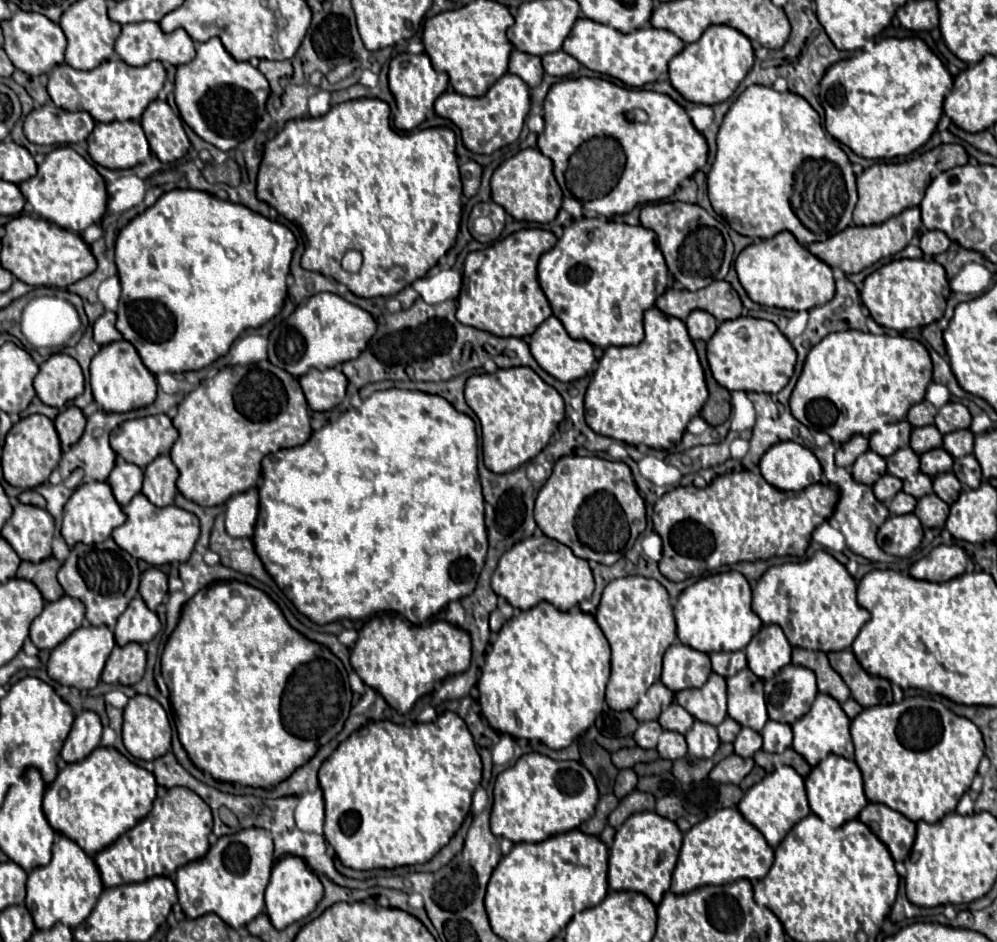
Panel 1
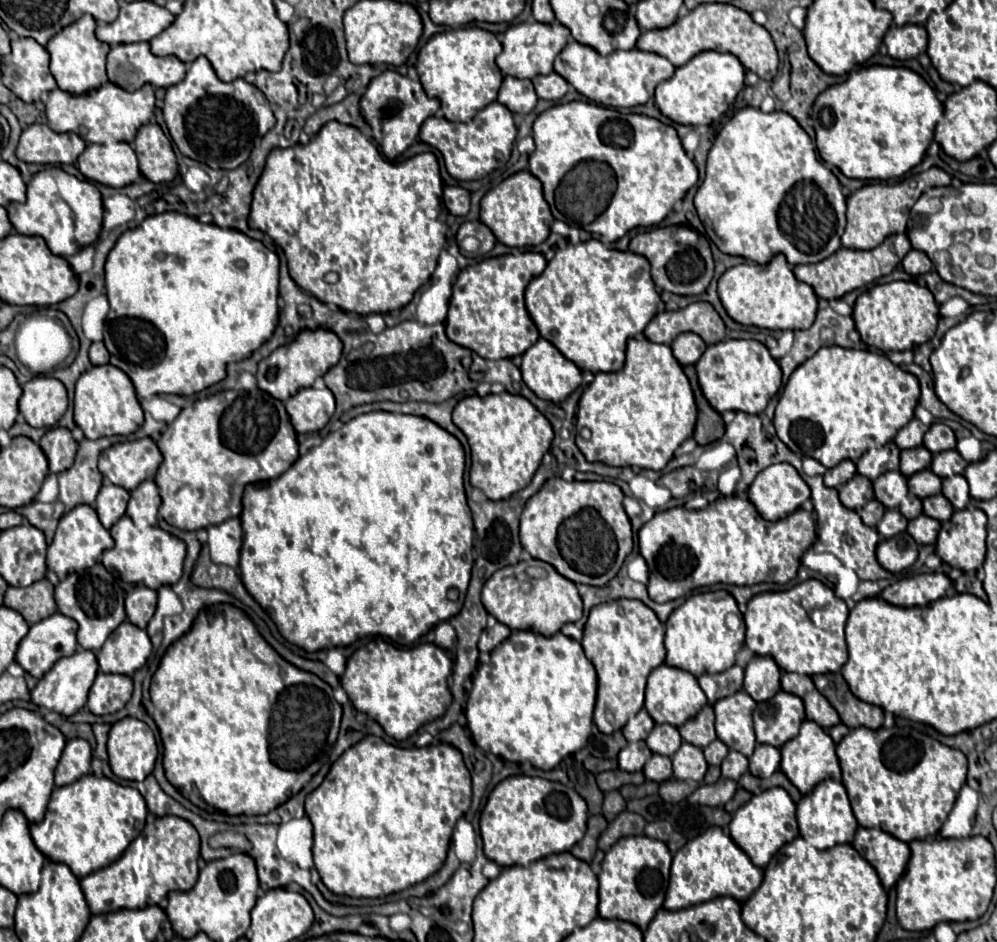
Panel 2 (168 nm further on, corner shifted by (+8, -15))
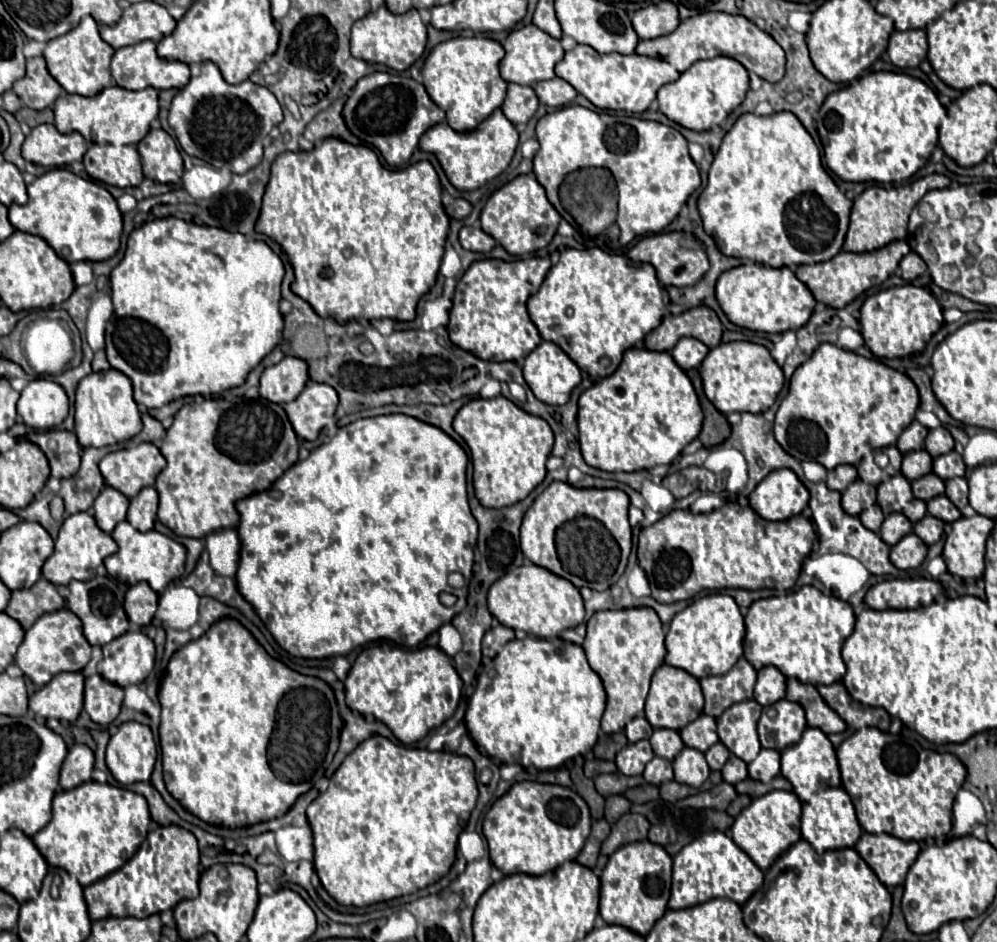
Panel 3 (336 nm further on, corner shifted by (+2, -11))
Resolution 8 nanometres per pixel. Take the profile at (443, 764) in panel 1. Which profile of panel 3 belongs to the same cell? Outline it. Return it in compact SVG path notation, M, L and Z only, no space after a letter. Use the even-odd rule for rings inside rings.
M384 736L364 740L330 778L330 786L306 810L314 830L314 866L322 886L340 904L366 906L418 892L434 884L454 864L458 834L478 798L474 762L454 752L406 748Z

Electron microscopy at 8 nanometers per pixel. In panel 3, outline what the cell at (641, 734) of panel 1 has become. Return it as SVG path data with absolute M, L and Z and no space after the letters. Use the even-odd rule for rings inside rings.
M640 740L634 744L628 744L626 748L622 748L616 756L616 766L622 774L626 776L634 776L634 774L642 774L642 768L646 766L648 760L654 758L652 746L648 740Z

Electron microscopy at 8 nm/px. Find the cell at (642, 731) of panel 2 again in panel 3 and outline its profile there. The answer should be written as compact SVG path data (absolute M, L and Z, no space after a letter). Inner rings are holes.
M642 716L642 718L630 720L630 724L626 724L624 732L626 732L626 736L628 736L628 742L638 742L638 740L650 738L652 732L654 732L654 728L652 728L650 722Z

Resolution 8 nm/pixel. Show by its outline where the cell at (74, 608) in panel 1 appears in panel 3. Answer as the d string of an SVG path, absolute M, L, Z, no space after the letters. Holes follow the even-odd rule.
M62 608L58 612L50 612L46 616L40 616L34 622L34 626L26 630L24 642L20 644L20 648L16 652L14 664L18 664L22 668L22 672L34 684L44 686L58 672L82 670L90 660L90 652L92 652L92 646L88 644L88 640L82 634L82 622L78 620L78 616L74 616L74 612Z

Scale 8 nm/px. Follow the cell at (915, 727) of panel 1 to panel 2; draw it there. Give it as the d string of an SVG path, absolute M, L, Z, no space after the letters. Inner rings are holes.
M854 728L836 746L842 784L862 828L880 828L902 842L938 834L966 782L966 756L914 728Z

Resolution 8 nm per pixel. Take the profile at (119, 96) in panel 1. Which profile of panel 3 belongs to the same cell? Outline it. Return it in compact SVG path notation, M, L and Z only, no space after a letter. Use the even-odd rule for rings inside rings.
M108 86L96 96L62 94L54 102L56 128L60 132L80 132L88 142L96 144L138 144L150 130L150 122L158 118L158 92L154 88L126 90Z

